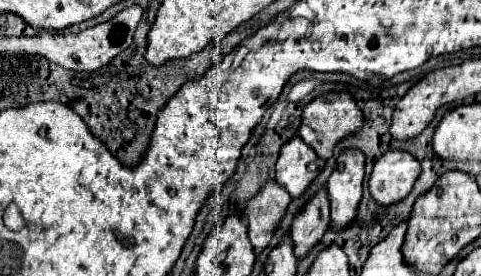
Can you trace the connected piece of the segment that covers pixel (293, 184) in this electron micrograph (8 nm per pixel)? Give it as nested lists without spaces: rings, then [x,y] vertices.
[[[292,136],[282,148],[276,162],[276,180],[292,194],[300,196],[306,186],[324,168],[324,160],[300,138]]]

